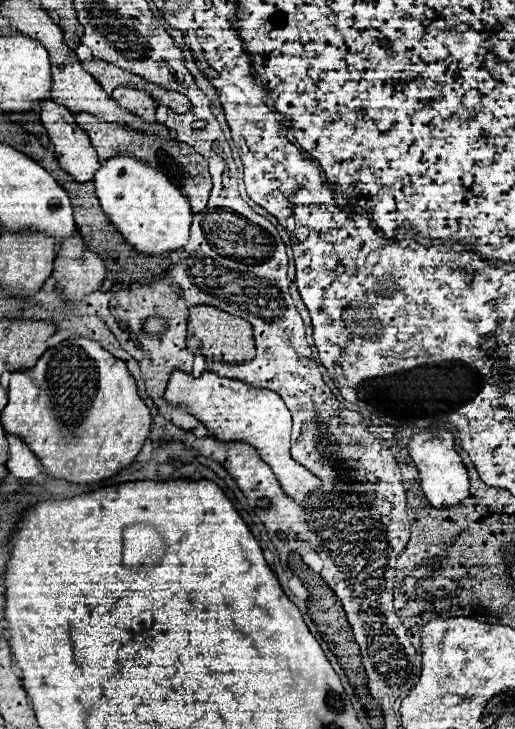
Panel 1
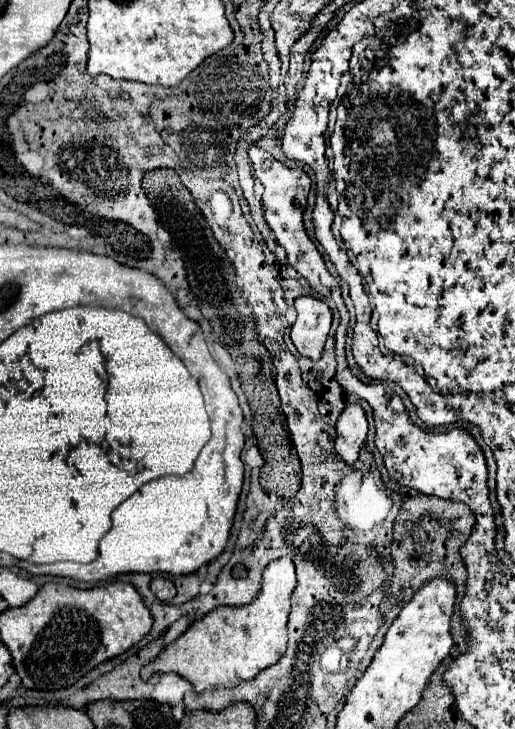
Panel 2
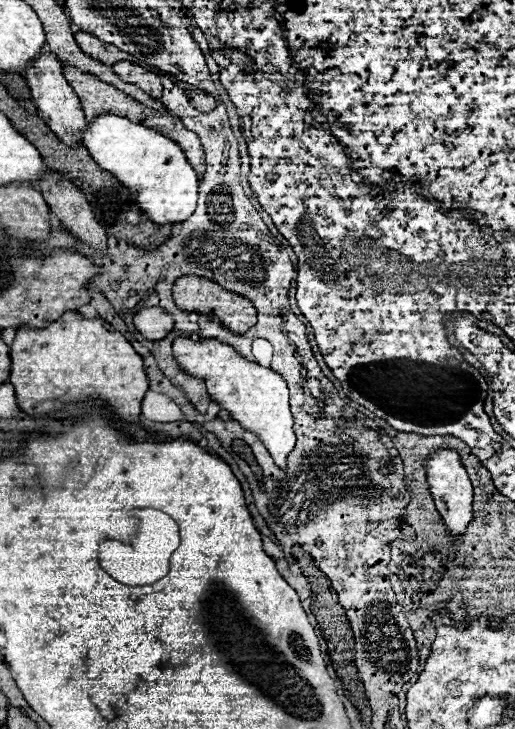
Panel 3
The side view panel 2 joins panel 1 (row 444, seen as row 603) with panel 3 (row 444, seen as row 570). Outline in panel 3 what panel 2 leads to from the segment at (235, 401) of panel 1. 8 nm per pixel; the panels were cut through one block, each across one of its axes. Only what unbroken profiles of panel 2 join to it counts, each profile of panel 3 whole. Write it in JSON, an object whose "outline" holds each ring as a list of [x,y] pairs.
{"outline":[[[180,336],[174,340],[172,348],[174,348],[174,360],[178,362],[178,366],[186,374],[194,378],[202,378],[206,382],[210,398],[216,404],[220,404],[220,408],[226,410],[230,418],[236,420],[242,428],[248,428],[252,434],[260,436],[262,444],[272,454],[274,462],[280,468],[284,468],[286,458],[294,448],[296,436],[292,430],[294,422],[292,422],[290,404],[288,404],[288,388],[282,376],[256,362],[244,360],[230,346],[218,340],[190,340]]]}

